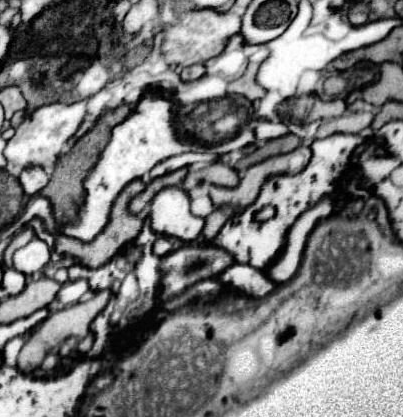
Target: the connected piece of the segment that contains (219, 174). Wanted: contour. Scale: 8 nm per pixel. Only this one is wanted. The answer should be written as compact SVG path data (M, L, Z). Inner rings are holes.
M214 161L210 167L202 169L202 171L190 171L186 175L186 179L182 181L182 189L190 191L198 181L208 181L212 185L220 185L220 187L234 187L234 183L238 183L238 173L228 167L222 161Z

